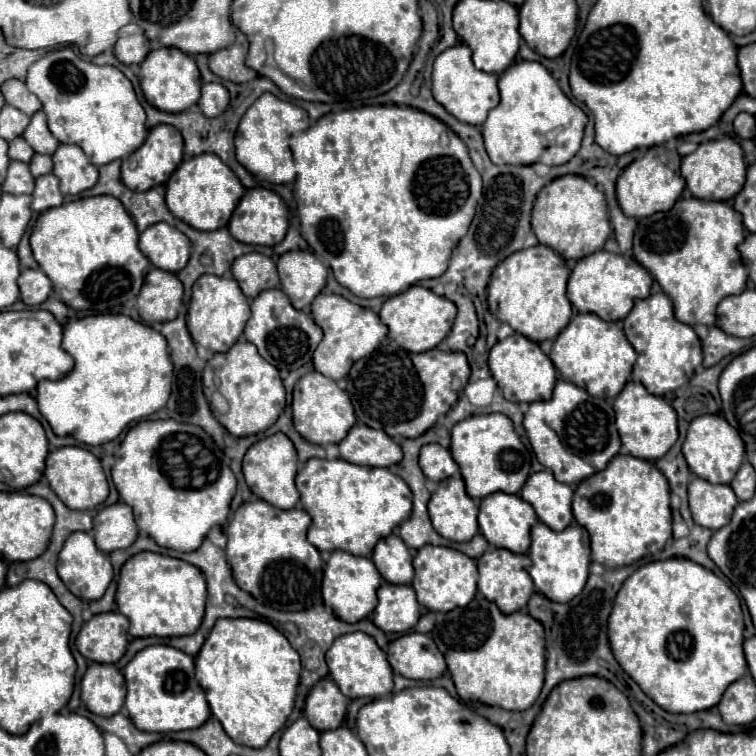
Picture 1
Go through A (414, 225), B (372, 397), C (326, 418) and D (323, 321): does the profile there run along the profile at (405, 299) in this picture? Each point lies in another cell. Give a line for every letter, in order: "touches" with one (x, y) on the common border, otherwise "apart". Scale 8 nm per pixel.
A: touches (401, 292)
B: touches (410, 351)
C: apart
D: touches (384, 324)

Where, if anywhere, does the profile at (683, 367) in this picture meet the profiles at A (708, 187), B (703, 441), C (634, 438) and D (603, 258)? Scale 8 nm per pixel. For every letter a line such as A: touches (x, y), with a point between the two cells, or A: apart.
A: apart
B: apart
C: touches (647, 388)
D: touches (634, 305)

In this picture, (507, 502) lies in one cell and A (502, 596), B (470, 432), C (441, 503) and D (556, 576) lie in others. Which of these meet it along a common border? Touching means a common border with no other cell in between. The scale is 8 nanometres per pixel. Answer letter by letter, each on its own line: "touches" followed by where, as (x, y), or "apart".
A: touches (509, 550)
B: touches (498, 491)
C: touches (477, 516)
D: touches (530, 537)

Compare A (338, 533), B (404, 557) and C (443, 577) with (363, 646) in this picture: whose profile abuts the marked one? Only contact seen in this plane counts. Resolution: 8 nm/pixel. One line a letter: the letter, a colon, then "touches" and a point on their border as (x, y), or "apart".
A: apart
B: apart
C: apart

